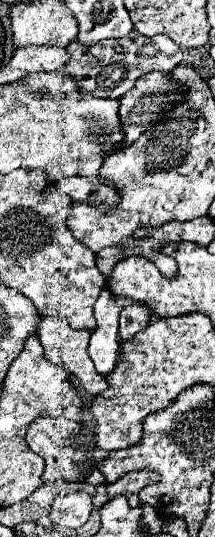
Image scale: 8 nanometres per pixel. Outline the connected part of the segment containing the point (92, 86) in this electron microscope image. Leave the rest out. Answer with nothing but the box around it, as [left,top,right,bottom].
[64,32,182,98]

